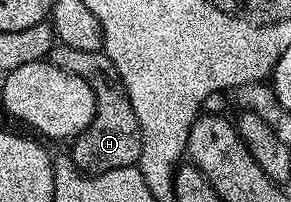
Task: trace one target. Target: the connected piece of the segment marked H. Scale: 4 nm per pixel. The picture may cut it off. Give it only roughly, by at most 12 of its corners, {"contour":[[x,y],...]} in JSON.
{"contour":[[57,43],[48,62],[83,77],[95,117],[71,143],[78,171],[134,166],[139,121],[104,50]]}

